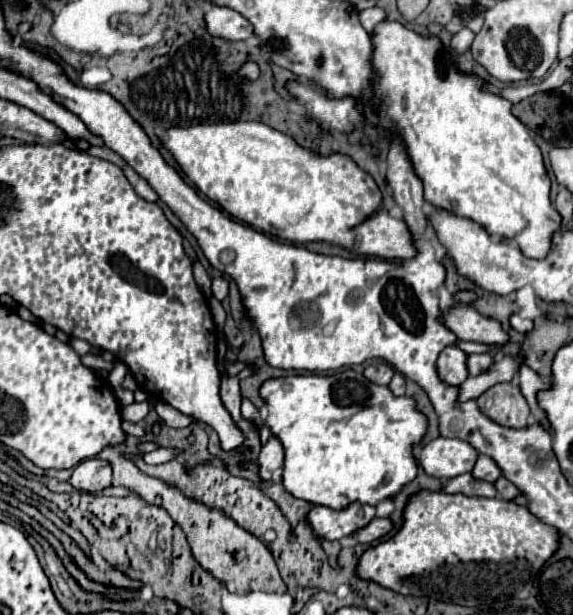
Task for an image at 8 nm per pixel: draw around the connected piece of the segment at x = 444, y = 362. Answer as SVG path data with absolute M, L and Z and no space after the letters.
M454 343L448 345L438 357L438 373L448 385L462 385L468 379L468 355Z

